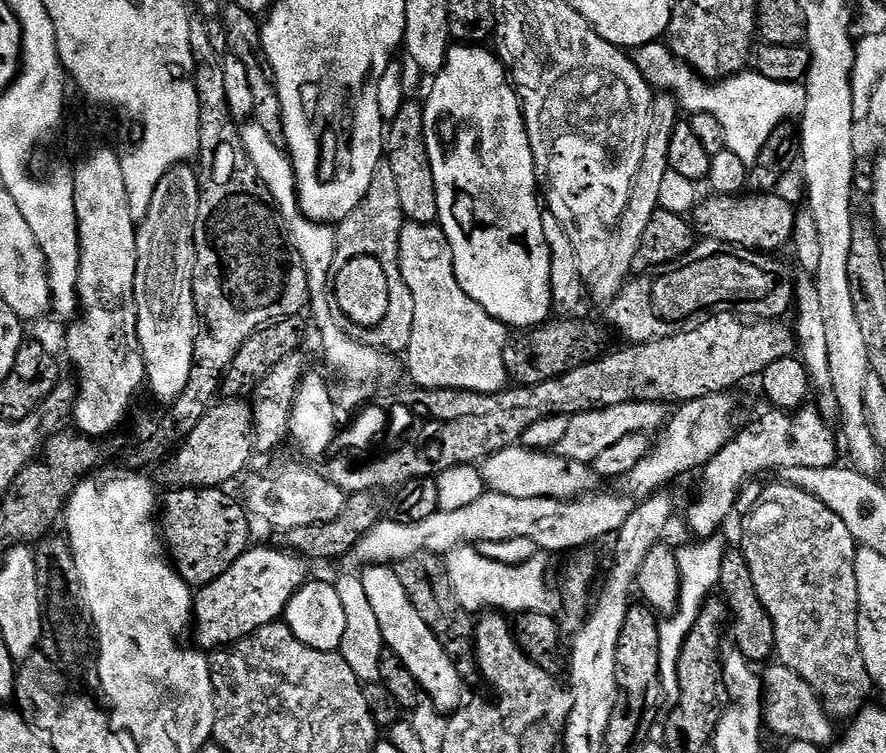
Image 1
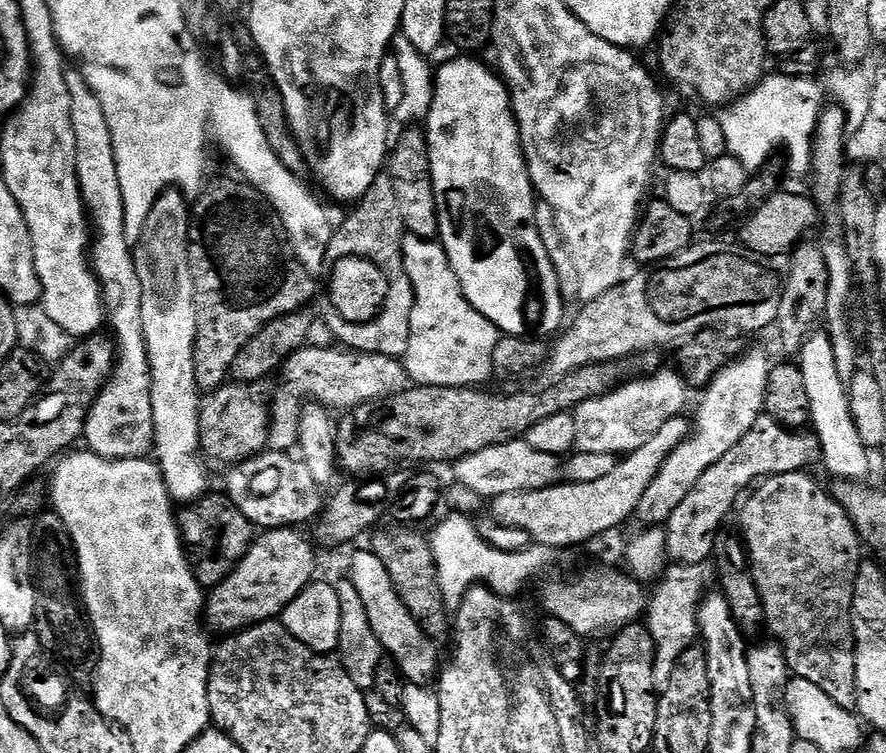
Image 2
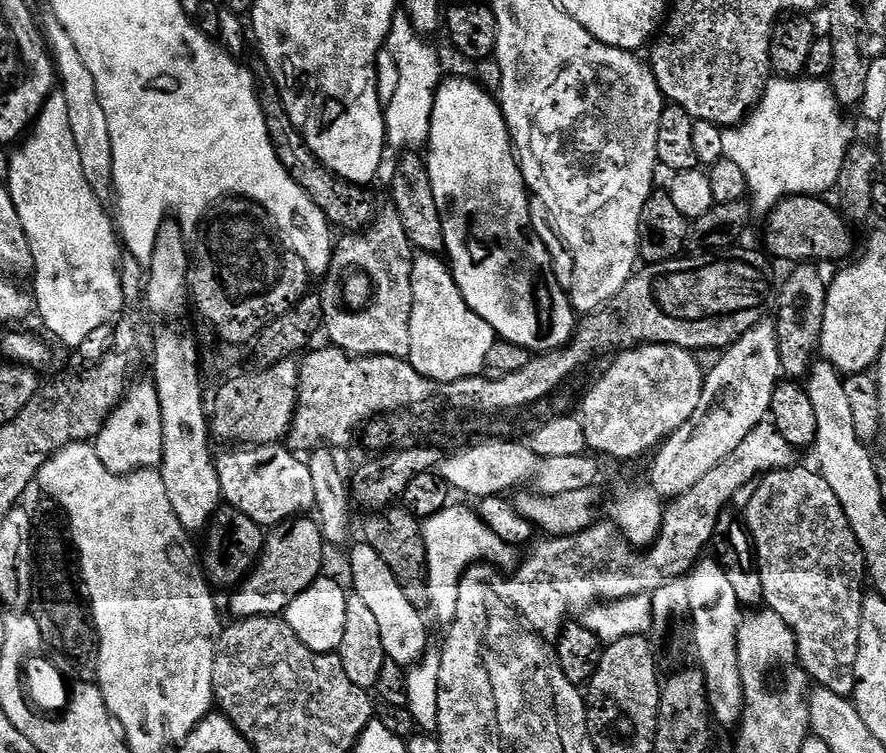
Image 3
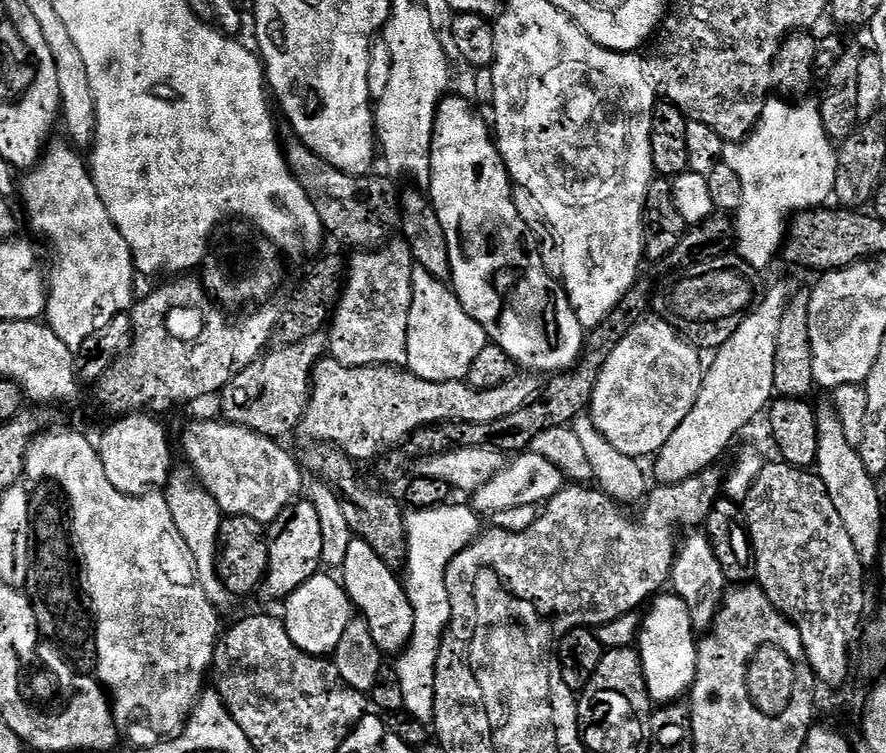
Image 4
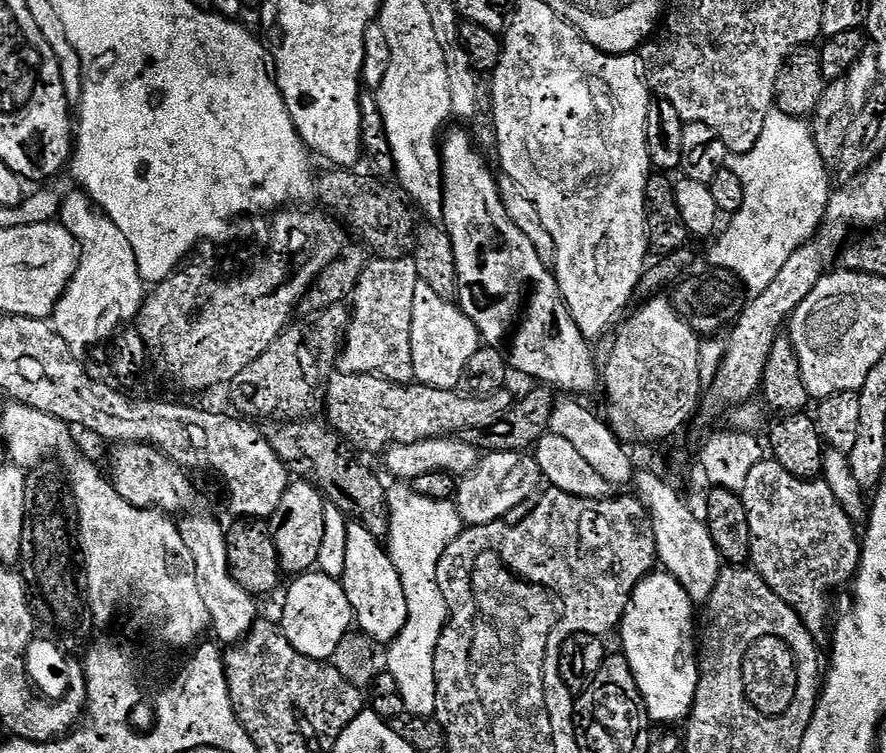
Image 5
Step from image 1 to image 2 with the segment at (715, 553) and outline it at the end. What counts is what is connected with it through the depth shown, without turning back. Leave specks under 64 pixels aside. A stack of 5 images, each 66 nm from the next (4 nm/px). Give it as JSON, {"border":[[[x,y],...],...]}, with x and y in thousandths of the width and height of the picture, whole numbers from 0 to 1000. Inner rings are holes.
{"border":[[[760,748],[755,750],[747,769],[739,777],[739,786],[735,788],[730,801],[730,811],[727,821],[728,830],[739,855],[738,903],[742,908],[753,908],[760,895],[761,884],[765,874],[774,862],[782,859],[789,843],[788,834],[788,806],[795,794],[798,784],[802,780],[807,769],[807,758],[800,748],[774,750]]]}

